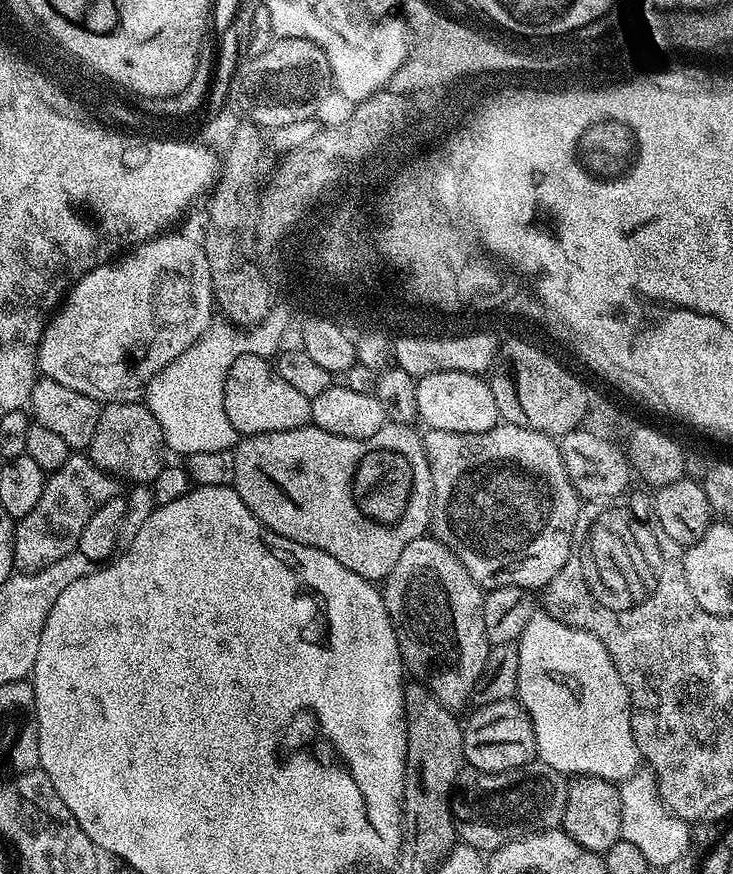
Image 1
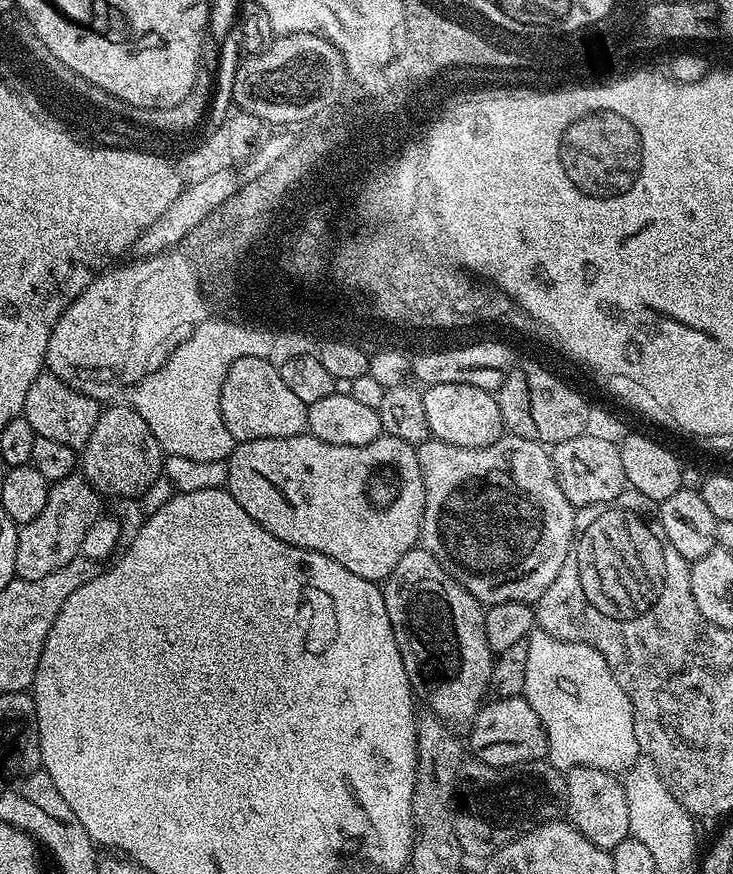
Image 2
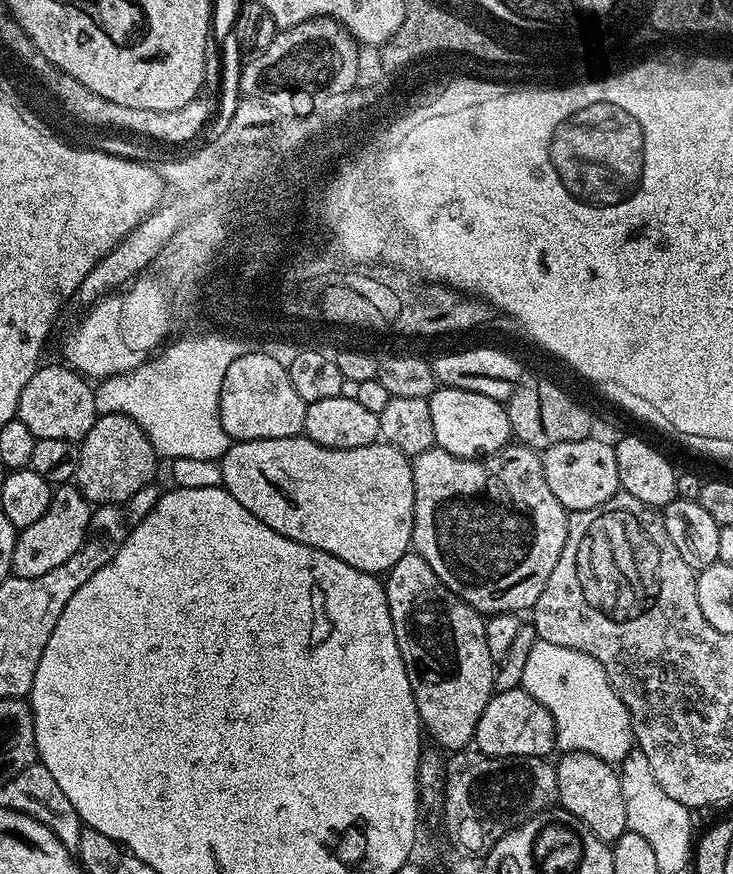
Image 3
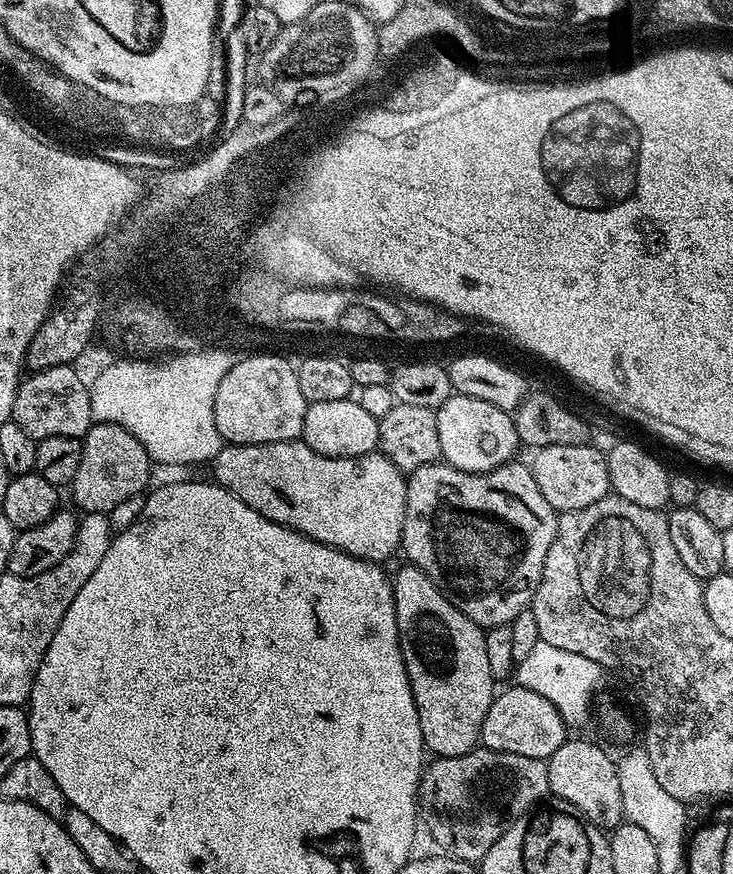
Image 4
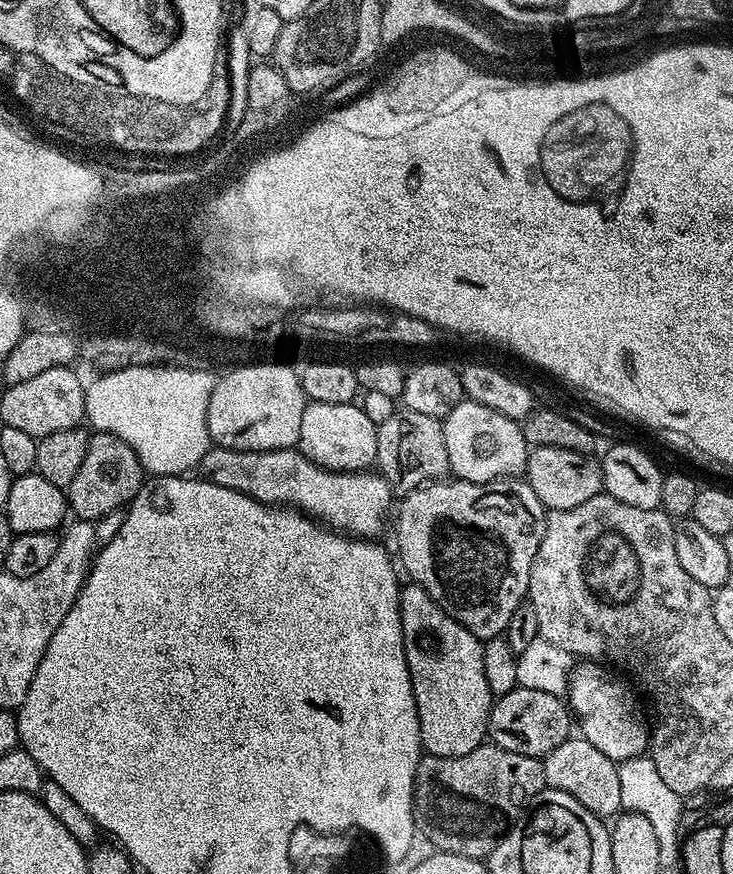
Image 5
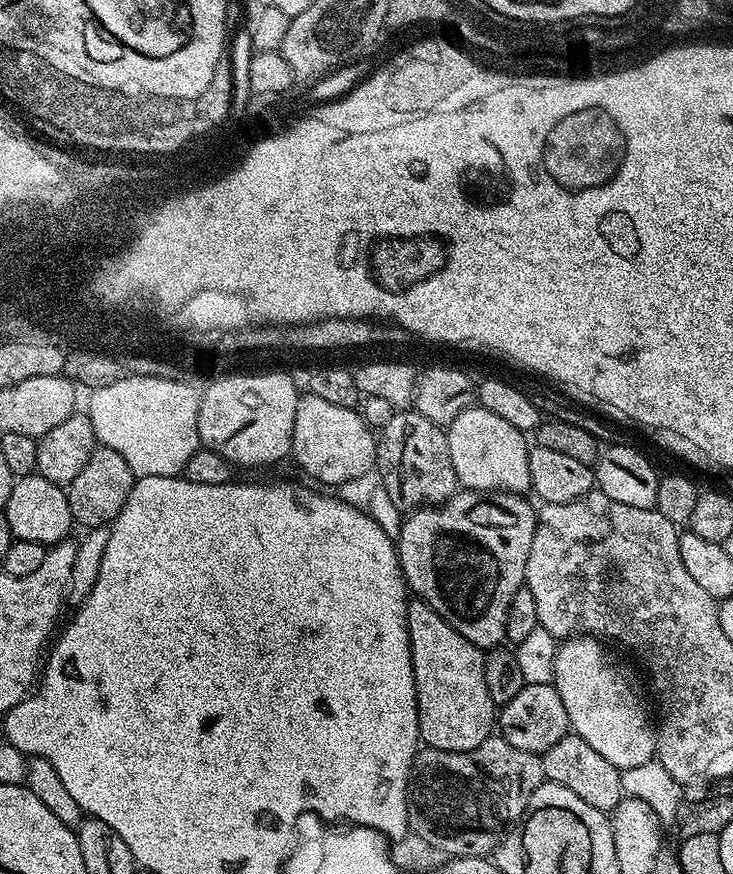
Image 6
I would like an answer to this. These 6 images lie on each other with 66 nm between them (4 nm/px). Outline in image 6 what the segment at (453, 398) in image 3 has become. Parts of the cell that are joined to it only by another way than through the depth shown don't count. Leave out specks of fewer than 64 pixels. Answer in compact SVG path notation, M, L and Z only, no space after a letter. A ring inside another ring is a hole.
M473 406L468 408L454 422L447 425L450 458L457 472L459 483L474 492L518 492L531 489L529 441L525 433L519 432L510 422L498 418L490 410Z

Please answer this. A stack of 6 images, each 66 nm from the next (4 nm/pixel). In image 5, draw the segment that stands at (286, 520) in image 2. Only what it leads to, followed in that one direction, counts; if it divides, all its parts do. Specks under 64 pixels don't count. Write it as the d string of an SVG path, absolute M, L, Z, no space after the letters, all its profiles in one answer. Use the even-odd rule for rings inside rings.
M213 446L202 454L198 472L211 484L226 486L226 490L238 490L263 504L299 510L305 516L353 538L376 538L384 523L387 520L389 523L393 507L392 485L384 480L379 471L331 472L307 460L296 448L243 452Z

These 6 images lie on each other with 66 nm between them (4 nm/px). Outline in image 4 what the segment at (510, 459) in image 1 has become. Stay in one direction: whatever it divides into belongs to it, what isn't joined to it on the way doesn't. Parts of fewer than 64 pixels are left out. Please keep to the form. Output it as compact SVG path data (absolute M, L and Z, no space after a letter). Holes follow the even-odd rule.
M437 462L415 469L407 477L406 514L402 522L402 538L400 539L403 555L408 555L407 563L413 564L415 568L426 573L438 586L438 590L442 590L442 594L446 594L446 598L454 602L454 606L458 606L458 610L462 610L466 618L470 618L470 622L474 622L479 628L485 630L497 628L503 624L511 625L512 620L518 618L518 614L529 611L534 594L540 585L546 554L550 554L550 546L556 537L558 513L550 506L550 502L546 502L542 490L538 490L538 482L534 482L531 467L527 463L516 463L509 462L489 472L467 472L449 464Z

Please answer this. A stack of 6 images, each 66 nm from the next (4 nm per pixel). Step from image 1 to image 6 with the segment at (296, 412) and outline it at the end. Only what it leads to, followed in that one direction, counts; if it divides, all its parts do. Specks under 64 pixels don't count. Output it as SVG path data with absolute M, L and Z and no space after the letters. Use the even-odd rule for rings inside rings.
M256 372L253 376L244 376L244 374L229 375L224 374L219 378L213 379L212 384L205 392L199 393L200 405L198 406L198 418L196 419L196 429L200 435L200 443L205 448L214 450L214 454L222 454L222 458L226 458L229 464L240 468L260 468L263 464L276 464L279 460L288 460L292 451L292 439L294 438L294 414L298 410L298 402L301 393L296 392L296 384L284 372Z

